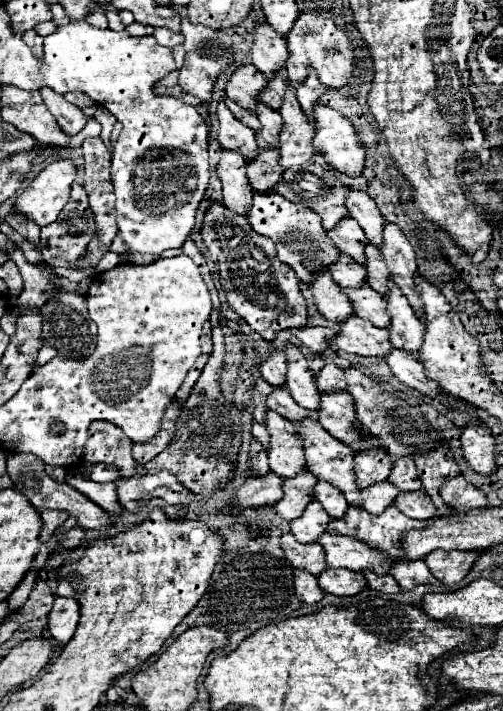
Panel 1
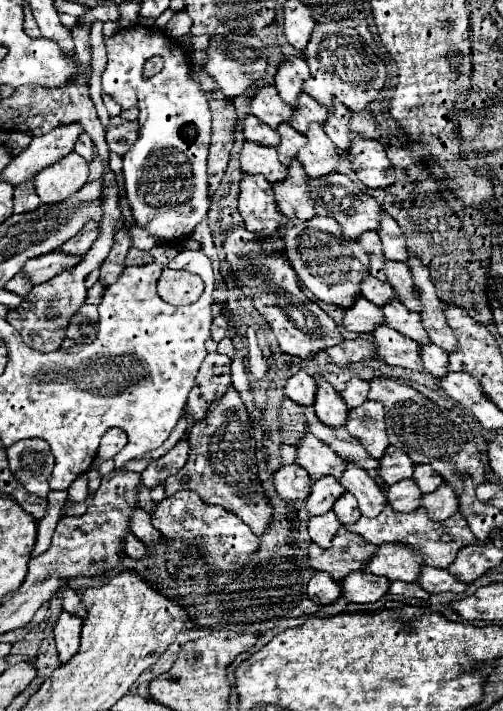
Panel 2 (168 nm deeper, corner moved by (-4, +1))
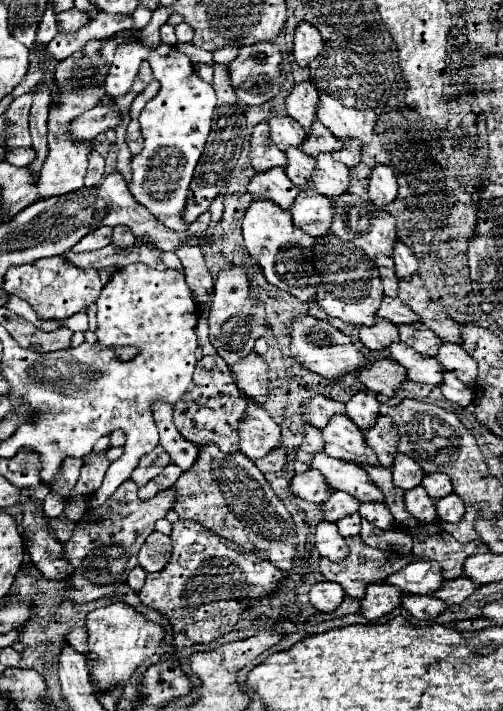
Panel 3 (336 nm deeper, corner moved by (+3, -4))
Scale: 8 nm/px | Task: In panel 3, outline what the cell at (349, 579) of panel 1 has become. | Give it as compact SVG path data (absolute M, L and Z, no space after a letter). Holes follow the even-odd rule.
M389 583L371 585L367 587L367 597L361 601L361 615L371 621L381 619L383 615L401 607L403 597L405 593L395 585L389 585Z

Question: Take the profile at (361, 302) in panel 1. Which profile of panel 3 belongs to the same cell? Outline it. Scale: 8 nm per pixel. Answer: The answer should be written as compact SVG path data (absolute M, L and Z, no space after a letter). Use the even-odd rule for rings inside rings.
M421 323L419 325L399 325L399 333L401 333L401 341L405 345L409 345L417 353L429 355L429 357L435 357L443 343L435 333L431 333L431 329L427 329Z

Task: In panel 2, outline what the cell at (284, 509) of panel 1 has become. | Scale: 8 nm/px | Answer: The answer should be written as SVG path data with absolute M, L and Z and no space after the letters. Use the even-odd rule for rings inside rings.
M322 476L318 480L312 482L310 486L310 494L304 500L304 506L308 510L310 516L318 516L318 514L326 514L328 510L332 510L334 500L346 492L338 480L334 476Z

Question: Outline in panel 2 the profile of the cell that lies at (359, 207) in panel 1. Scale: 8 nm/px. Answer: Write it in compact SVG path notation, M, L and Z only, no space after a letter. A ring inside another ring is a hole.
M378 212L378 236L382 240L382 252L388 260L408 260L408 248L406 248L406 240L404 234L400 230L400 226L396 224L396 220L388 214L388 212Z

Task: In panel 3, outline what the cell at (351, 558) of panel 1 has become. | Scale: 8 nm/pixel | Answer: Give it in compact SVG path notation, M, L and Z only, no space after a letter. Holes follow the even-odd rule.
M427 561L427 575L421 581L407 581L405 573L399 571L395 573L395 577L391 577L391 581L387 581L399 589L403 589L405 593L411 595L433 595L441 585L443 585L443 577L441 577L441 565L435 561Z

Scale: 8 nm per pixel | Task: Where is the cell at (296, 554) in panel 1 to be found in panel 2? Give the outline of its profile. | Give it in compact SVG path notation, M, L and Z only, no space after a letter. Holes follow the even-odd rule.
M342 530L332 538L330 548L318 548L314 542L308 544L308 562L314 570L324 570L334 580L346 578L350 572L360 570L362 564L376 552L376 546L362 540L362 536Z

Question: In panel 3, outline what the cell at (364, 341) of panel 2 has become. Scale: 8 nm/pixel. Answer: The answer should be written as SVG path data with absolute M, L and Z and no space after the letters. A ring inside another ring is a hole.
M381 359L371 363L371 369L365 369L363 373L357 373L357 379L375 393L383 393L387 397L393 397L393 393L407 381L407 373L403 367L391 359Z

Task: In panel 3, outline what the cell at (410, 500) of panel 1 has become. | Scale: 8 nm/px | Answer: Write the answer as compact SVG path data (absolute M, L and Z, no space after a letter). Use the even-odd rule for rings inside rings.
M455 493L435 501L435 507L437 507L441 521L449 521L449 523L459 523L465 513L465 503Z

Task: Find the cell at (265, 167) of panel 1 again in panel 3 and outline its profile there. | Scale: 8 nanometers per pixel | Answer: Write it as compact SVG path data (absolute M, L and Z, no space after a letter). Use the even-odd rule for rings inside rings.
M307 185L307 191L301 191L291 207L293 223L309 233L311 237L331 235L331 223L335 217L335 205L329 197L317 193L315 185Z

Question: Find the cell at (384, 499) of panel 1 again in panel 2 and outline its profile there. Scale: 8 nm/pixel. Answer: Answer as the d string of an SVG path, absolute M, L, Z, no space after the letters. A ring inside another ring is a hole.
M400 480L392 486L388 486L388 490L386 490L386 500L396 512L410 512L410 510L418 508L420 496L422 496L422 492L420 492L420 488L416 488L416 484L412 480Z

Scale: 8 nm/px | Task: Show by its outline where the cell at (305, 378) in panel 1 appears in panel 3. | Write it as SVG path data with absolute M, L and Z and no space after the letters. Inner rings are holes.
M337 415L321 431L325 437L325 453L355 465L379 465L377 455L365 443L361 429L345 415Z

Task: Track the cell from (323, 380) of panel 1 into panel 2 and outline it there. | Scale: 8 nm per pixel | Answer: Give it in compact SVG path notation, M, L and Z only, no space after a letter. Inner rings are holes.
M352 376L352 378L346 382L346 388L340 392L342 400L344 400L350 408L356 408L358 404L366 402L366 400L368 400L368 396L366 396L368 388L366 388L366 384L368 384L366 380L360 380L358 376Z

